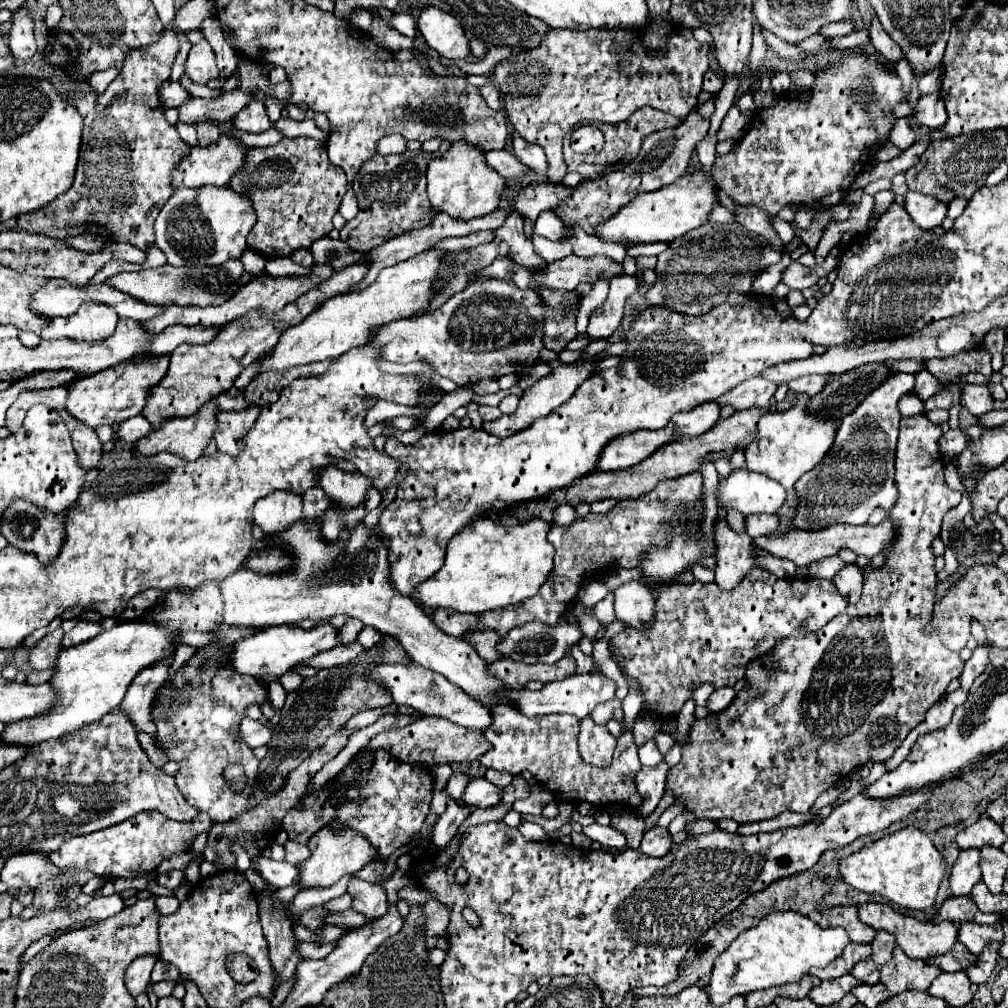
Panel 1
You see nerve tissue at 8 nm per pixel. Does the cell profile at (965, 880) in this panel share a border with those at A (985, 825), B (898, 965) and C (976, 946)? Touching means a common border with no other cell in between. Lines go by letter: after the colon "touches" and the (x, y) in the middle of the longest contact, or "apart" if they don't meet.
A: touches (970, 848)
B: apart
C: apart

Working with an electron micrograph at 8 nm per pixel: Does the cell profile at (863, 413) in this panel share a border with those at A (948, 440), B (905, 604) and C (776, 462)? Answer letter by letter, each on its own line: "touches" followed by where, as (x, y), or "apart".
A: apart
B: touches (894, 466)
C: touches (825, 454)

